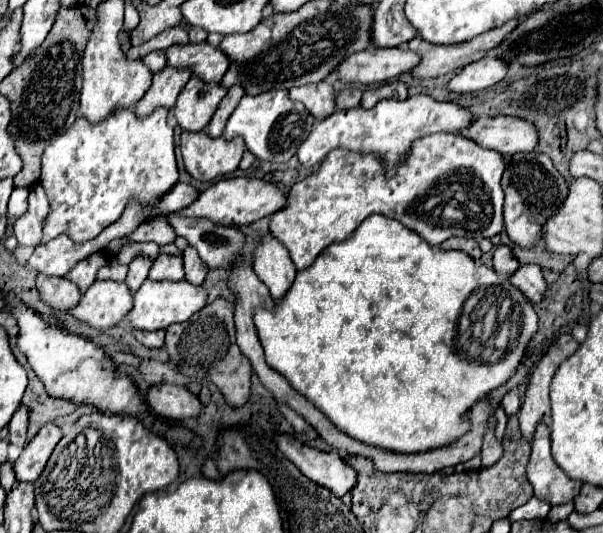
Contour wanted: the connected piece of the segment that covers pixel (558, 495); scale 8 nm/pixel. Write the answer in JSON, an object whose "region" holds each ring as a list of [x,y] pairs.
{"region":[[[540,422],[532,438],[532,454],[526,466],[534,494],[542,500],[548,500],[552,506],[570,502],[578,496],[582,482],[576,482],[560,470],[550,454],[550,428],[546,422]]]}

